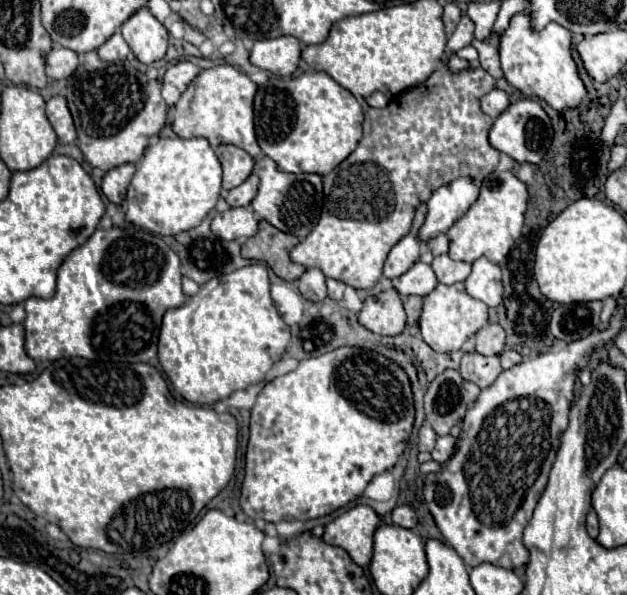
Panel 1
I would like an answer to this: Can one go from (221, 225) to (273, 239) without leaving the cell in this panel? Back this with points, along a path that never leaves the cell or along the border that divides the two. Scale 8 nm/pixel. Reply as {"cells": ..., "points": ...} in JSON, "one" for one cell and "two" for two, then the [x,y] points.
{"cells":"two","points":[[241,242],[245,241],[245,239],[251,238],[254,234],[256,234],[260,220]]}

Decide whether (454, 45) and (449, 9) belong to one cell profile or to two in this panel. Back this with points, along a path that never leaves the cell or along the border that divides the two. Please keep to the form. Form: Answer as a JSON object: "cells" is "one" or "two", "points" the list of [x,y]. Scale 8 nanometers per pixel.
{"cells":"two","points":[[447,37],[452,36],[453,31],[456,29],[457,23],[460,21],[461,16]]}

